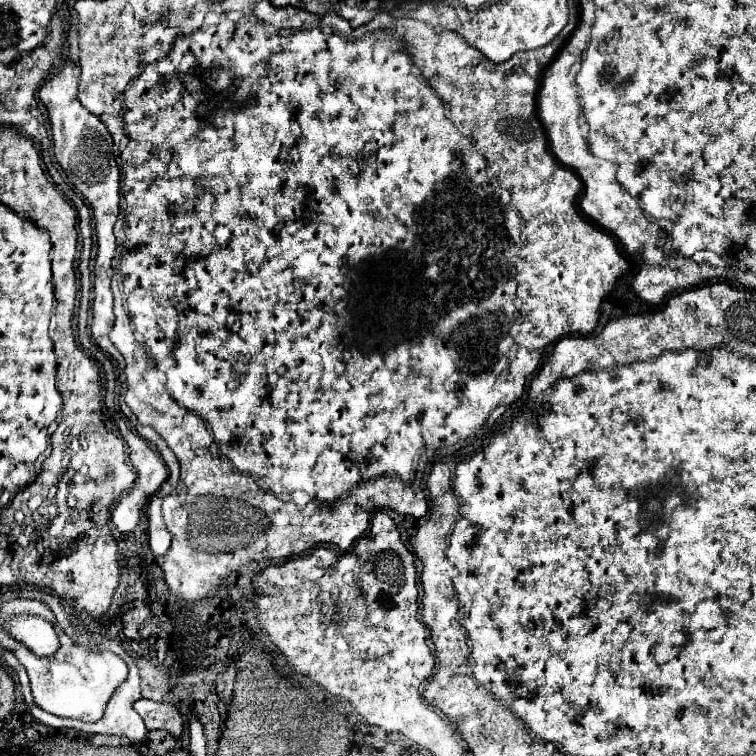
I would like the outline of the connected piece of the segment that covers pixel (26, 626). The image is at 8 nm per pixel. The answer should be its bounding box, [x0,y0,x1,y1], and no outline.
[6,616,60,656]

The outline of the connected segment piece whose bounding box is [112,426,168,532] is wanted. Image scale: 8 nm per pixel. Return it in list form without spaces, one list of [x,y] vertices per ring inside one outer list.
[[[120,426],[120,434],[124,436],[124,440],[126,440],[126,444],[128,444],[128,453],[126,453],[127,463],[130,468],[132,468],[134,474],[136,474],[136,484],[132,486],[132,490],[130,490],[124,498],[120,498],[118,504],[114,506],[114,510],[112,510],[112,522],[114,522],[114,526],[116,526],[120,532],[132,532],[132,530],[136,528],[138,520],[140,520],[140,512],[142,512],[144,506],[150,502],[150,498],[156,494],[156,490],[160,490],[162,482],[168,478],[168,468],[166,468],[162,456],[160,456],[156,450],[152,450],[152,448],[148,446],[148,442],[146,442],[144,438],[140,438],[138,434],[134,434],[128,426]]]

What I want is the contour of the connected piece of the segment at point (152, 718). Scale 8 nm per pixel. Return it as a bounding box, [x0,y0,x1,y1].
[134,698,183,738]

